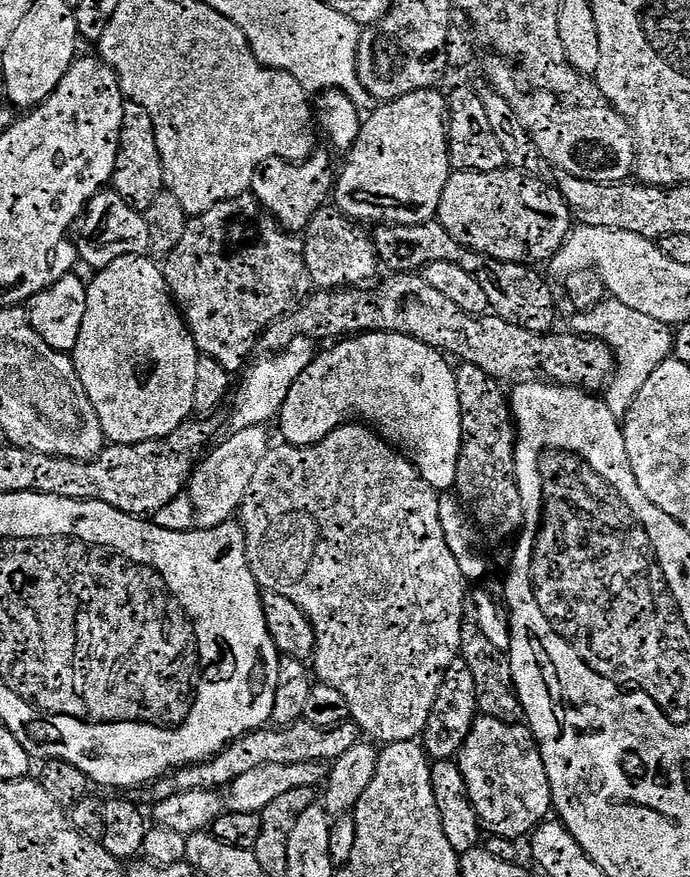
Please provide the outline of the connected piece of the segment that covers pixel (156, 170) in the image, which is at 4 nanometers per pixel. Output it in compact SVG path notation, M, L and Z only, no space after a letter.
M128 100L124 106L122 114L122 130L120 131L120 149L116 159L116 169L110 181L111 187L122 197L136 212L144 212L154 203L154 198L158 198L160 192L165 191L164 167L162 158L158 154L158 142L156 141L156 131L154 130L154 118L150 118L150 110L146 106L138 106L138 102Z

